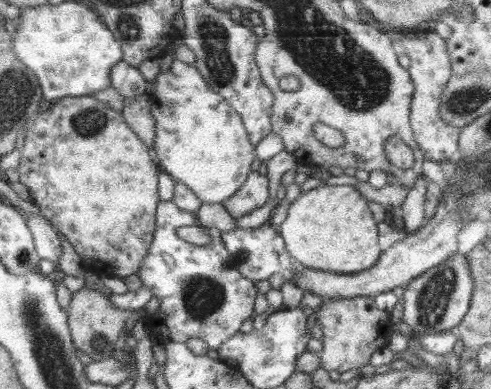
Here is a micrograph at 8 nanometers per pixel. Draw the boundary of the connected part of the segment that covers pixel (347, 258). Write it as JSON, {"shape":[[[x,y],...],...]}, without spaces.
{"shape":[[[322,183],[291,202],[287,217],[280,225],[280,236],[290,257],[303,267],[320,271],[351,274],[374,267],[383,252],[378,245],[377,224],[368,207],[368,200],[352,185],[325,185]]]}

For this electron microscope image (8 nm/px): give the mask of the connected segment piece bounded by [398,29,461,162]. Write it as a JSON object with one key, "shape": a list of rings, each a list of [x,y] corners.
{"shape":[[[433,29],[423,33],[409,33],[409,35],[404,33],[399,35],[398,41],[404,49],[404,54],[410,59],[408,72],[414,83],[414,92],[409,117],[414,138],[419,144],[423,157],[429,161],[450,160],[453,162],[459,160],[461,158],[459,149],[461,129],[446,124],[446,121],[440,118],[439,113],[442,91],[453,74],[446,41]]]}

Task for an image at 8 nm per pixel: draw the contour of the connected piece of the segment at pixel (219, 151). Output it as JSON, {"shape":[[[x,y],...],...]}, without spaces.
{"shape":[[[176,58],[172,62],[172,65],[170,65],[170,69],[167,72],[159,72],[156,77],[154,78],[154,89],[151,93],[147,93],[149,95],[149,101],[151,102],[150,105],[150,114],[152,115],[152,118],[155,122],[155,131],[156,136],[154,137],[154,146],[153,146],[153,157],[156,161],[156,163],[159,165],[160,170],[167,172],[172,178],[175,178],[176,181],[185,184],[200,200],[201,202],[210,203],[210,204],[224,204],[225,200],[228,200],[230,196],[234,196],[234,193],[244,184],[244,181],[247,179],[248,173],[251,171],[250,166],[252,166],[252,162],[254,162],[254,158],[256,158],[255,155],[255,146],[249,141],[247,130],[245,129],[243,120],[241,119],[241,116],[220,96],[217,92],[214,92],[213,90],[210,90],[209,85],[206,84],[206,81],[204,78],[202,78],[202,75],[198,72],[198,69],[194,65],[185,64],[184,62],[181,62],[180,60],[177,60]]]}

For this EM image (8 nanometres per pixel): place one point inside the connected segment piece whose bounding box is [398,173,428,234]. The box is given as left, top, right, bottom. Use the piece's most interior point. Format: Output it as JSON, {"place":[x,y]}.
{"place":[413,216]}

